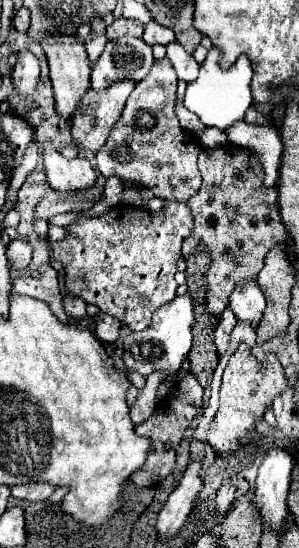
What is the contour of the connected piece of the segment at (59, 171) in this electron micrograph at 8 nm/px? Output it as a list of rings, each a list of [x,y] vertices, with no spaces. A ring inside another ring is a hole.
[[[51,139],[43,141],[41,147],[43,147],[43,163],[45,163],[47,181],[53,189],[81,191],[81,189],[93,187],[95,171],[91,169],[89,159],[85,159],[85,157],[67,159],[67,157],[63,157],[55,149]]]

